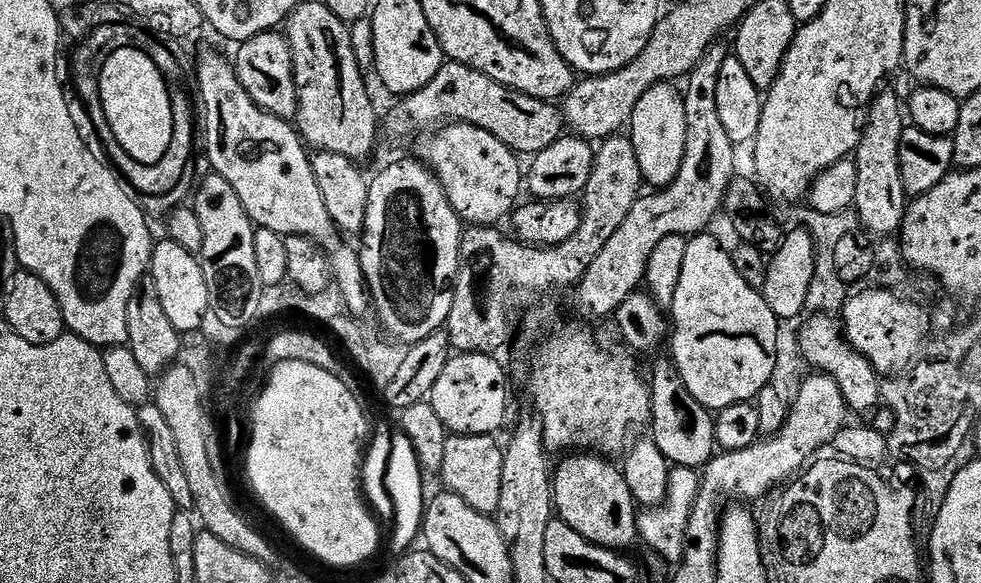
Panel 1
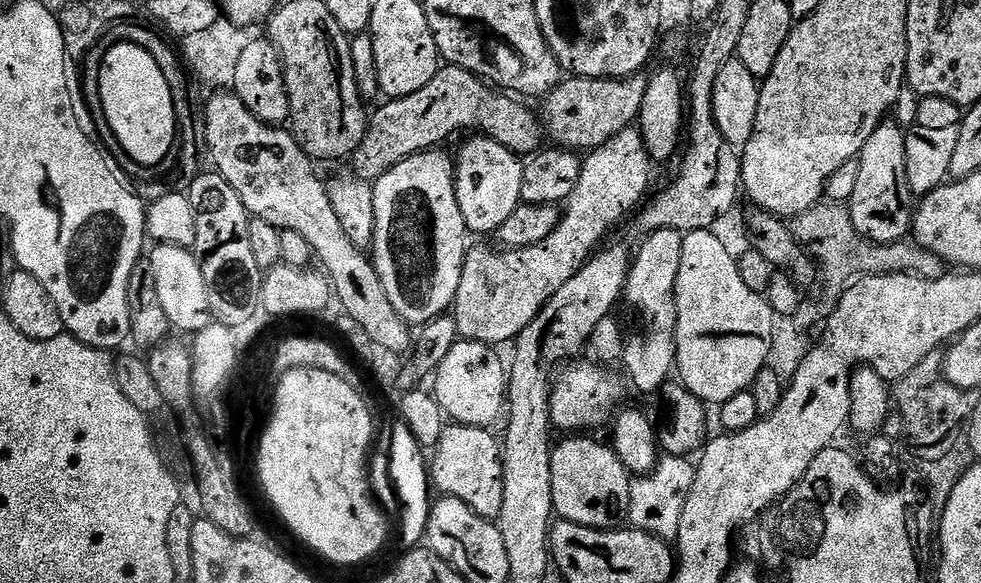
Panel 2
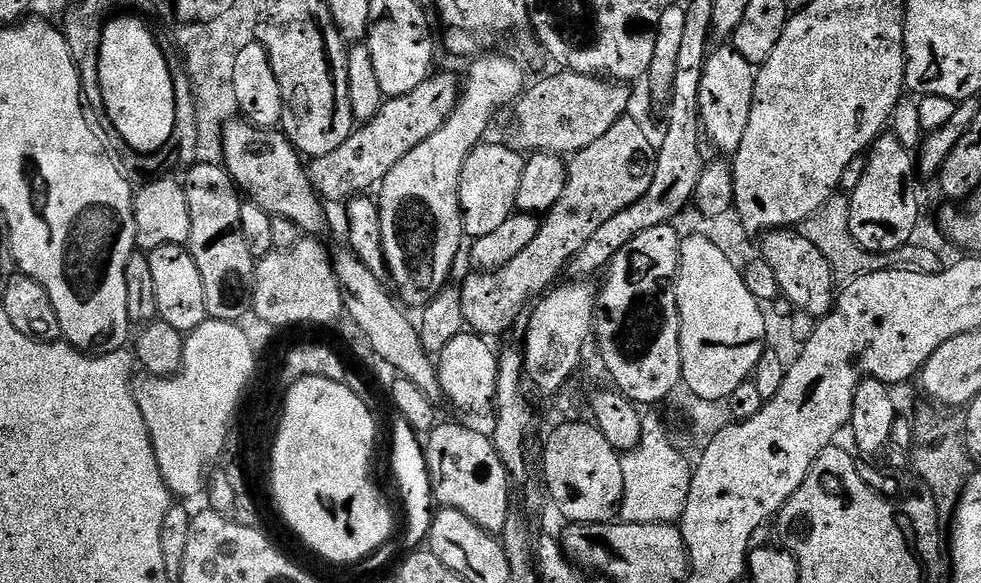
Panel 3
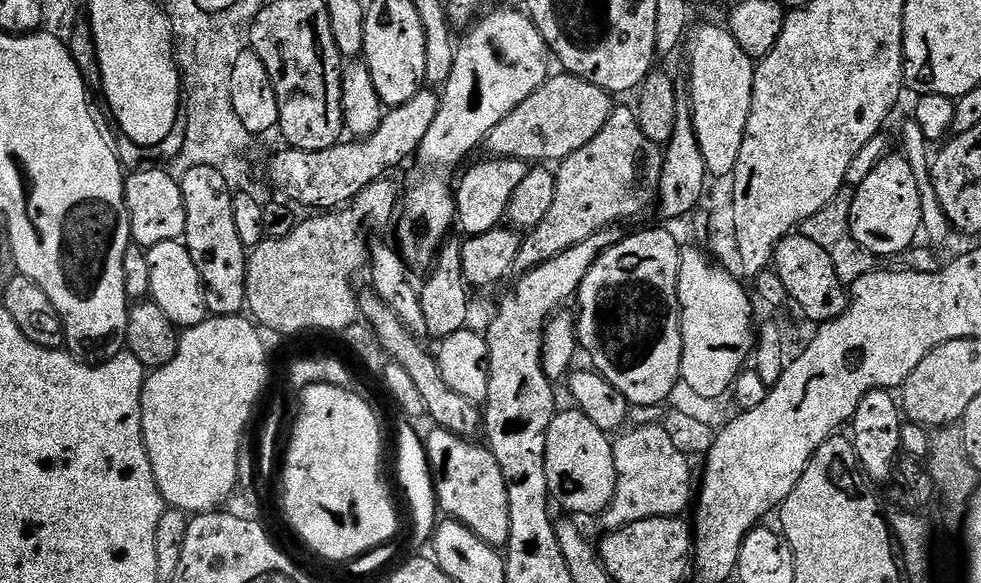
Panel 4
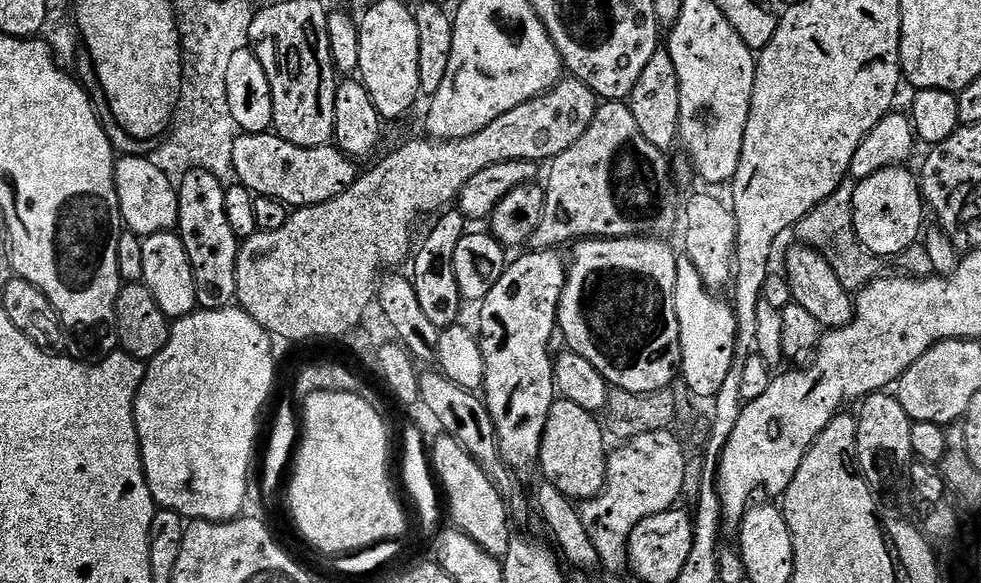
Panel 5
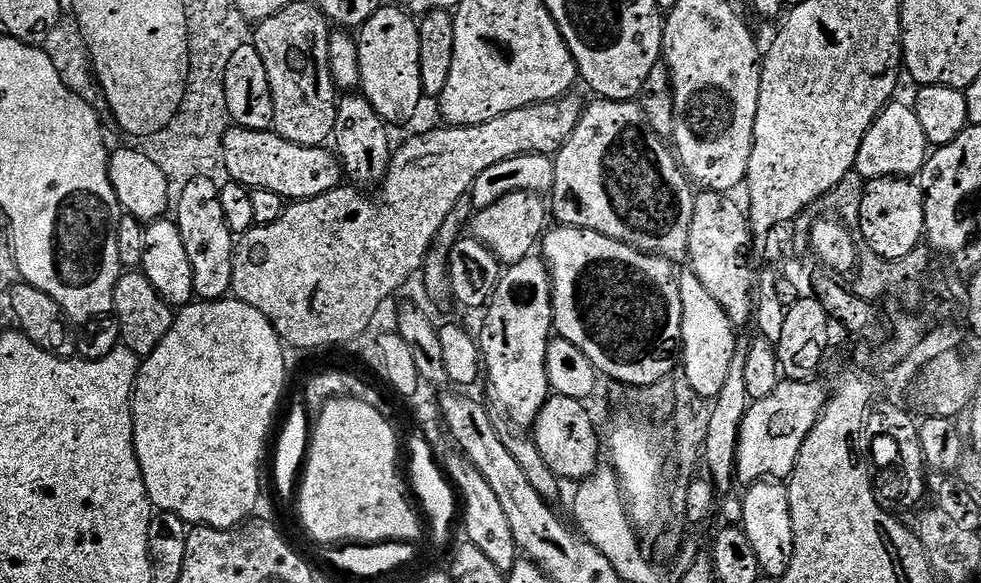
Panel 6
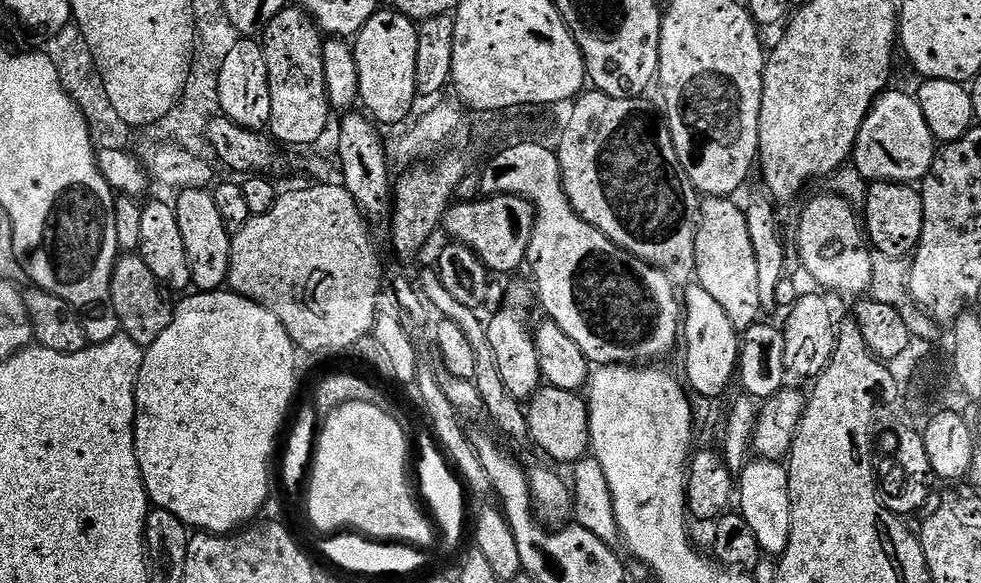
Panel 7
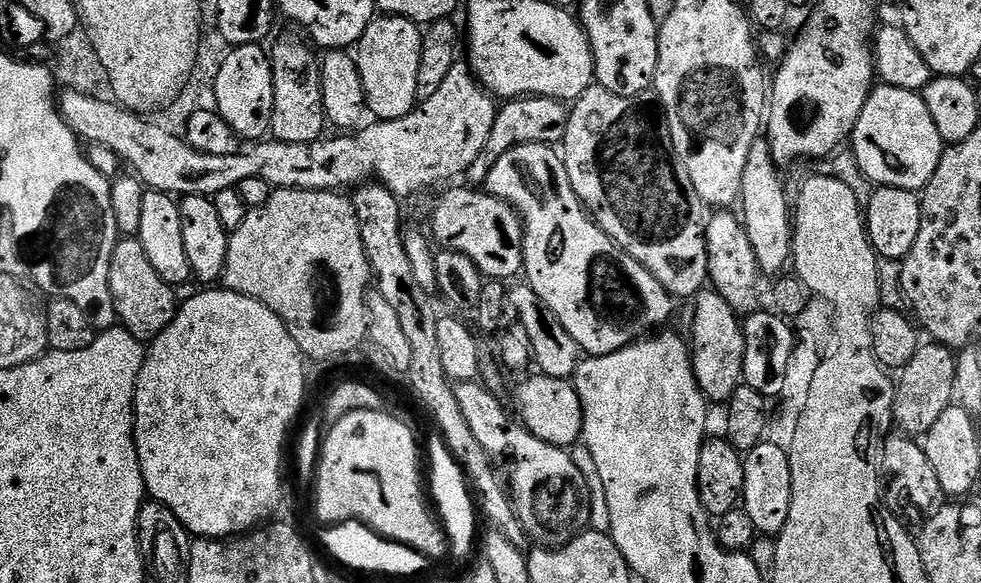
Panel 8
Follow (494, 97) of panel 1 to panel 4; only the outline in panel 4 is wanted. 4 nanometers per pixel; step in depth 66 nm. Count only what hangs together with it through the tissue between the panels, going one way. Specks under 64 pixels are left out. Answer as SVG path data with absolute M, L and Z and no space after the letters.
M422 90L397 108L388 108L382 118L382 126L374 134L367 136L364 140L353 139L352 144L341 142L330 146L326 150L302 150L301 148L285 147L285 152L280 152L277 156L272 156L268 160L268 180L280 192L285 192L289 196L289 201L297 200L300 204L312 208L308 210L339 210L355 200L366 186L370 186L376 180L383 180L389 175L391 168L396 168L404 159L415 157L420 151L422 138L426 138L426 130L430 130L430 122L440 109L441 93L436 90Z

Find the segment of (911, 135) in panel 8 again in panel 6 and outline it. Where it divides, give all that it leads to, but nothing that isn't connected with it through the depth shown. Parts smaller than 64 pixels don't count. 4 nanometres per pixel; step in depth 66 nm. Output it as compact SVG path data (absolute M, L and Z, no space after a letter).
M893 102L884 113L870 126L862 146L858 150L854 171L863 176L865 181L877 180L879 176L898 176L912 178L919 173L925 160L930 155L930 145L922 125L918 123L915 107Z

